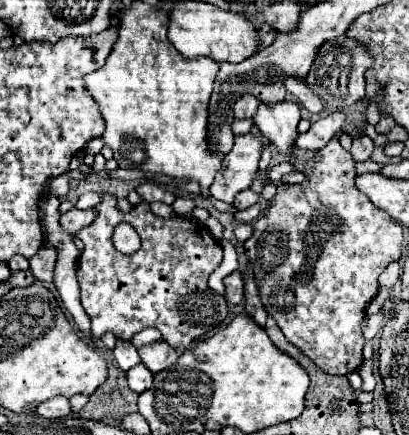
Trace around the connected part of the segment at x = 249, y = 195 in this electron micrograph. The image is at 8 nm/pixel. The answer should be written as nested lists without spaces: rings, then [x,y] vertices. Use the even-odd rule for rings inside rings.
[[[244,189],[242,193],[238,193],[238,201],[234,201],[234,207],[236,207],[236,209],[246,209],[246,207],[258,203],[258,199],[260,199],[260,195],[258,195],[256,191]]]

